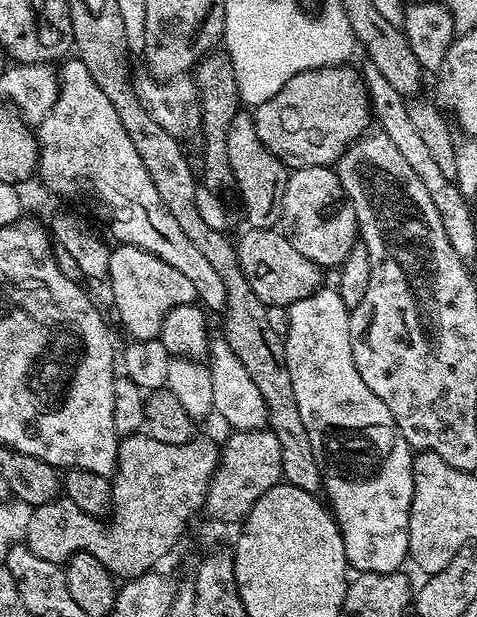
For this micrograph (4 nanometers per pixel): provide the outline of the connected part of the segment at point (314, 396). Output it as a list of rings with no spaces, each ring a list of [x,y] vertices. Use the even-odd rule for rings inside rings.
[[[323,285],[313,295],[290,304],[288,310],[290,327],[286,331],[284,342],[286,344],[288,373],[292,377],[292,393],[296,393],[296,406],[300,409],[300,417],[304,420],[304,429],[308,429],[308,438],[312,441],[312,453],[316,453],[316,465],[322,474],[325,498],[328,500],[328,506],[342,531],[346,562],[353,570],[355,567],[355,572],[358,573],[387,575],[399,570],[403,566],[401,563],[405,564],[410,554],[410,506],[414,496],[414,455],[412,450],[410,451],[409,445],[406,444],[407,436],[402,428],[396,425],[388,405],[384,405],[384,401],[380,401],[380,397],[376,397],[376,393],[372,393],[372,389],[368,389],[368,385],[364,385],[364,377],[360,377],[360,373],[356,369],[352,357],[350,311],[346,309],[337,290],[333,286]]]

